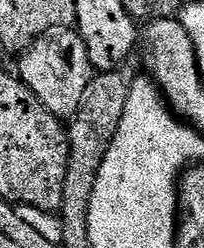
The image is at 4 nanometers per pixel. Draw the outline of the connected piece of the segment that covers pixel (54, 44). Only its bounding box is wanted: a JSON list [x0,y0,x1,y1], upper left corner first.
[16,29,92,121]

